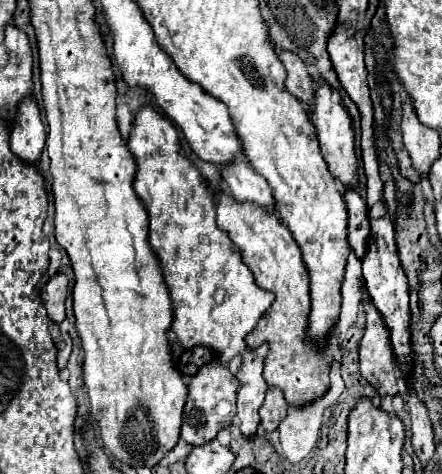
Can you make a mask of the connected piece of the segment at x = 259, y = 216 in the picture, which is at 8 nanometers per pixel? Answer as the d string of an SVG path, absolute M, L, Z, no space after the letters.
M214 191L216 217L218 227L228 233L228 237L242 251L244 263L254 273L256 283L262 289L268 289L276 295L268 313L260 317L256 329L248 333L246 343L250 349L268 341L270 351L264 359L264 379L272 387L280 387L286 395L288 403L302 407L320 399L328 387L328 369L334 359L340 359L338 347L338 327L334 327L328 343L324 347L314 347L306 343L306 323L310 313L310 291L308 291L308 271L302 261L302 253L290 233L290 229L272 213L264 213L264 209L256 209L256 205L240 205L240 201L232 201L232 195L226 191Z

